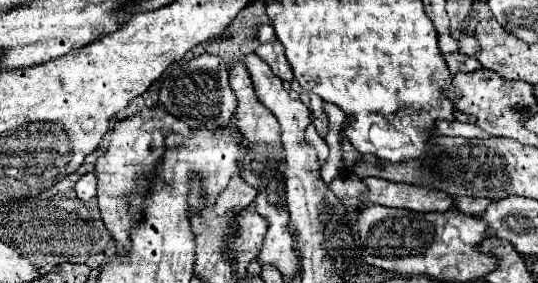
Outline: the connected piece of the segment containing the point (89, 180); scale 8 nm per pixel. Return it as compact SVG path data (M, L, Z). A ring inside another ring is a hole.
M85 174L77 180L75 184L75 194L79 200L91 200L95 196L95 186L97 186L97 178L95 174Z

